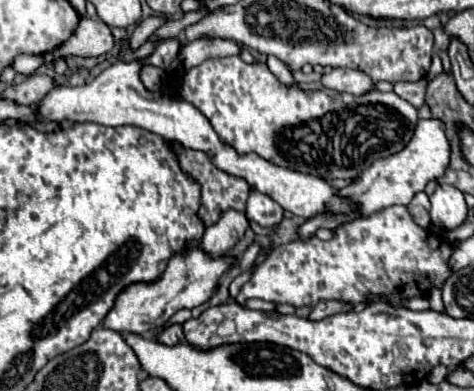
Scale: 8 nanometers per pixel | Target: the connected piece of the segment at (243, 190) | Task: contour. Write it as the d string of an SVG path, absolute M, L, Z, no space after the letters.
M172 142L172 148L178 154L180 168L184 172L188 172L194 180L198 180L200 186L202 186L202 206L200 206L200 212L198 214L204 220L206 226L214 224L220 218L220 214L224 210L228 210L228 208L234 208L234 210L244 210L246 208L246 200L248 200L248 194L250 194L250 186L242 178L230 176L230 174L224 174L222 170L218 170L204 152L196 152L196 150L182 148L176 142Z

